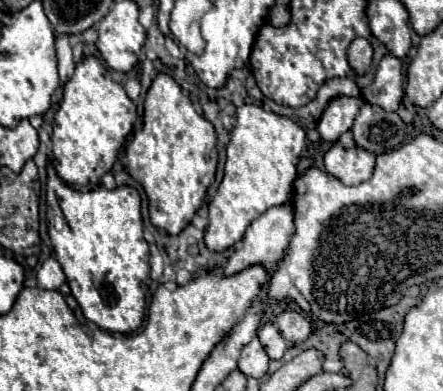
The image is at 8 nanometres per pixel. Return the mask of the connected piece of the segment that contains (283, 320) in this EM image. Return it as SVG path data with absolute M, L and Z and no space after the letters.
M296 310L282 312L276 318L276 324L278 324L278 330L284 336L284 340L288 340L292 344L300 344L312 334L310 320L306 316L302 316L300 312L296 312Z

